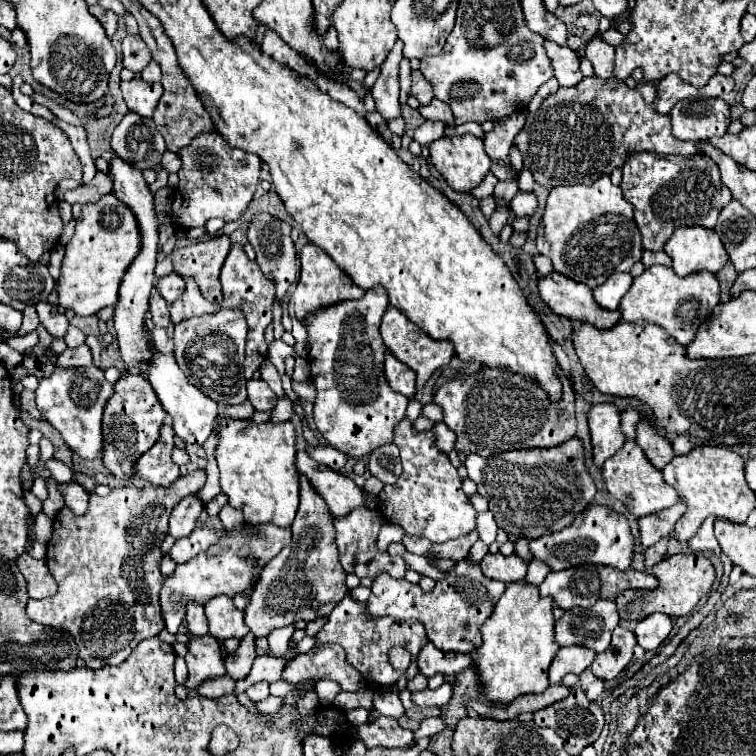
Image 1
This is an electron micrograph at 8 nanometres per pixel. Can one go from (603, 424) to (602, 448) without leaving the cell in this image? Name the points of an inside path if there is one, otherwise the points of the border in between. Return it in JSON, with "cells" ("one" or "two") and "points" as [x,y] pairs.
{"cells":"one","points":[[605,436]]}

